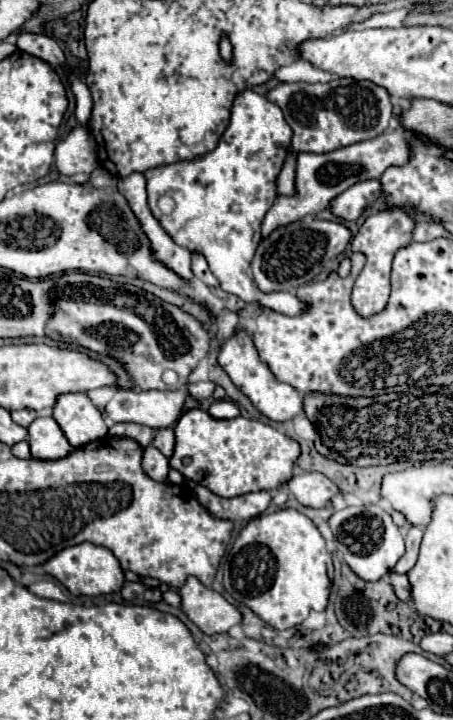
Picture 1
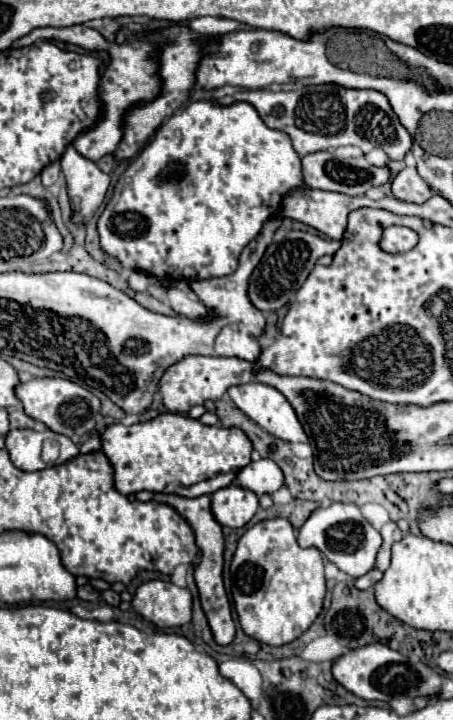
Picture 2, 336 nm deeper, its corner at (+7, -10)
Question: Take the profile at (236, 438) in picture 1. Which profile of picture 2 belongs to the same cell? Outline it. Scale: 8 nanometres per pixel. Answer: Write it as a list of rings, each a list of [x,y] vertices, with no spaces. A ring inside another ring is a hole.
[[[160,413],[160,417],[146,421],[146,423],[134,423],[130,427],[126,425],[110,425],[102,433],[102,451],[110,459],[114,467],[114,483],[116,489],[124,495],[138,493],[138,491],[154,491],[154,493],[174,493],[180,497],[200,497],[200,495],[212,495],[218,489],[230,487],[238,471],[244,469],[248,463],[252,463],[252,441],[246,437],[246,433],[238,427],[208,427],[200,423],[198,419],[180,415],[180,413]]]

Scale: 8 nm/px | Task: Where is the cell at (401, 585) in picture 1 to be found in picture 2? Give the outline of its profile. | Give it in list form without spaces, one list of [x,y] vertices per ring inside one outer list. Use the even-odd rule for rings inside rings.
[[[372,569],[370,573],[366,573],[366,575],[356,579],[356,587],[358,589],[372,589],[380,579],[382,579],[382,573],[378,569]]]

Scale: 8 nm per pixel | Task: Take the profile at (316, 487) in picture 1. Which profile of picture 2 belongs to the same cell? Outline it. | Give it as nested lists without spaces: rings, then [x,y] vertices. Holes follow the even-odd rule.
[[[260,459],[260,461],[254,461],[248,467],[244,467],[238,473],[236,483],[240,487],[254,491],[258,497],[264,493],[272,495],[274,491],[278,491],[280,487],[286,485],[282,469],[272,459]]]

